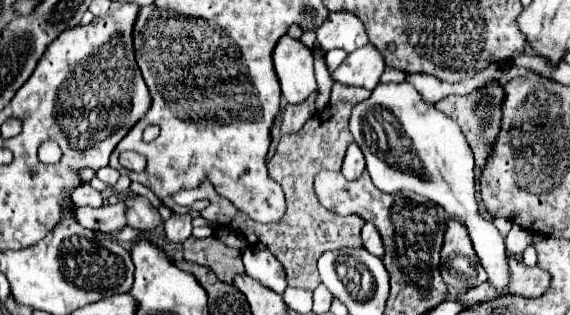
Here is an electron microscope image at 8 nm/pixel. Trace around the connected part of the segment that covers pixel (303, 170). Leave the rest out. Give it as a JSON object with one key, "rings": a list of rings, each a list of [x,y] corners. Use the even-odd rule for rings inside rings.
{"rings":[[[334,83],[328,109],[320,113],[320,117],[312,117],[304,123],[304,127],[298,133],[282,135],[276,155],[268,163],[268,175],[284,189],[286,195],[286,213],[278,223],[256,223],[250,217],[244,217],[244,213],[228,213],[228,201],[224,197],[212,195],[210,205],[200,211],[202,217],[216,221],[216,225],[232,227],[240,235],[246,237],[248,245],[256,249],[256,245],[268,249],[286,269],[286,281],[290,287],[300,287],[306,291],[314,291],[320,285],[316,261],[324,251],[342,249],[342,247],[362,247],[360,229],[364,227],[364,219],[360,215],[338,215],[328,209],[324,209],[316,197],[316,191],[312,189],[312,181],[320,169],[328,171],[340,171],[342,159],[346,155],[348,145],[354,141],[352,133],[348,129],[350,109],[360,103],[362,99],[368,99],[370,91],[360,87],[348,87]]]}

